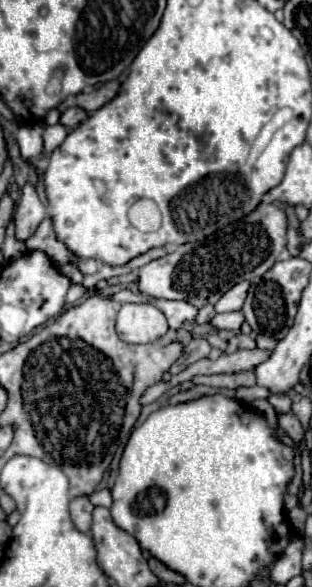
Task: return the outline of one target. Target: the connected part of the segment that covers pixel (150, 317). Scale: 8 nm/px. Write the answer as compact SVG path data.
M149 302L123 304L117 314L115 332L127 344L149 344L167 332L165 314Z

